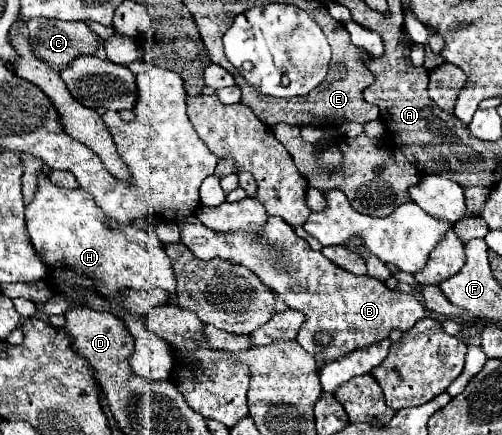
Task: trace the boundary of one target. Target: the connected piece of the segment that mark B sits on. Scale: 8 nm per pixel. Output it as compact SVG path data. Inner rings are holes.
M188 217L188 219L180 221L178 225L182 229L182 243L194 255L198 255L204 261L214 259L214 257L222 257L222 259L228 259L232 263L240 263L240 265L248 267L250 271L254 271L262 279L262 283L266 287L270 287L272 291L276 291L282 297L282 301L288 305L288 309L294 309L294 311L304 313L306 321L302 323L296 341L310 355L314 355L318 369L322 365L330 363L330 361L336 361L336 359L340 359L344 355L350 355L352 351L368 349L370 345L388 339L388 335L390 335L392 329L408 331L408 329L414 327L414 323L418 319L422 319L426 315L424 305L416 299L416 295L406 295L406 293L400 293L400 291L390 291L382 281L376 281L376 279L368 277L368 275L362 275L360 277L360 275L354 275L354 273L350 273L350 271L334 265L320 251L310 249L310 245L302 237L298 237L294 233L294 229L288 223L284 223L284 219L280 219L280 217L268 217L268 223L264 225L264 231L260 235L242 233L242 231L226 233L226 235L214 233L214 231L208 231L208 227L204 227L204 223L200 223L196 217ZM320 331L322 333L328 333L332 337L332 341L328 345L318 345L314 341L314 337Z

